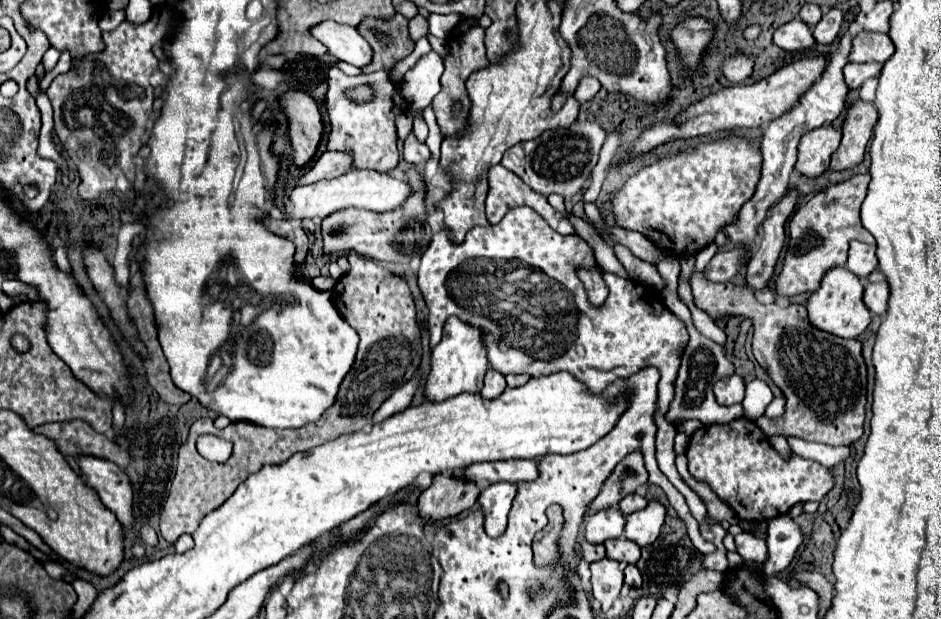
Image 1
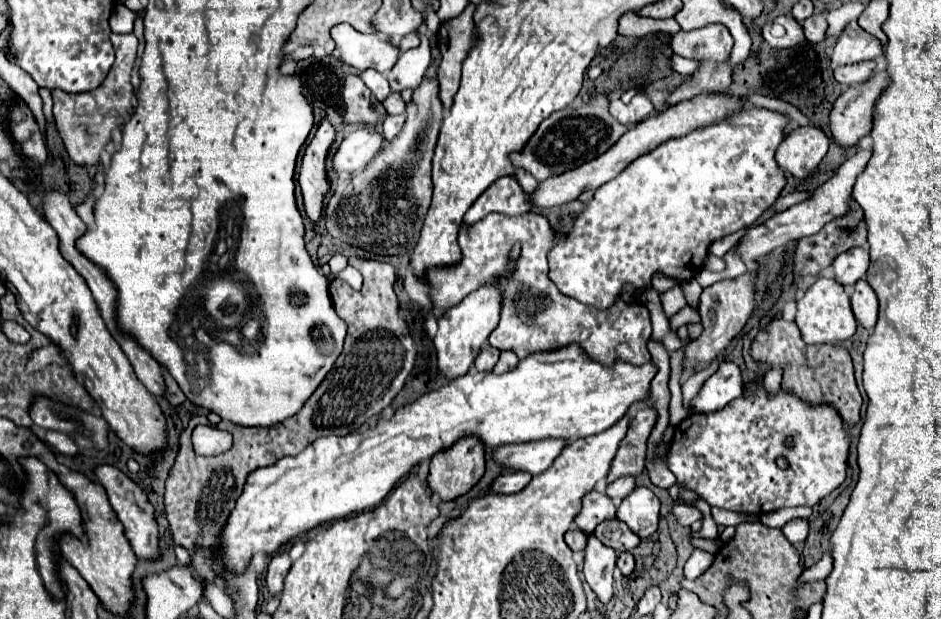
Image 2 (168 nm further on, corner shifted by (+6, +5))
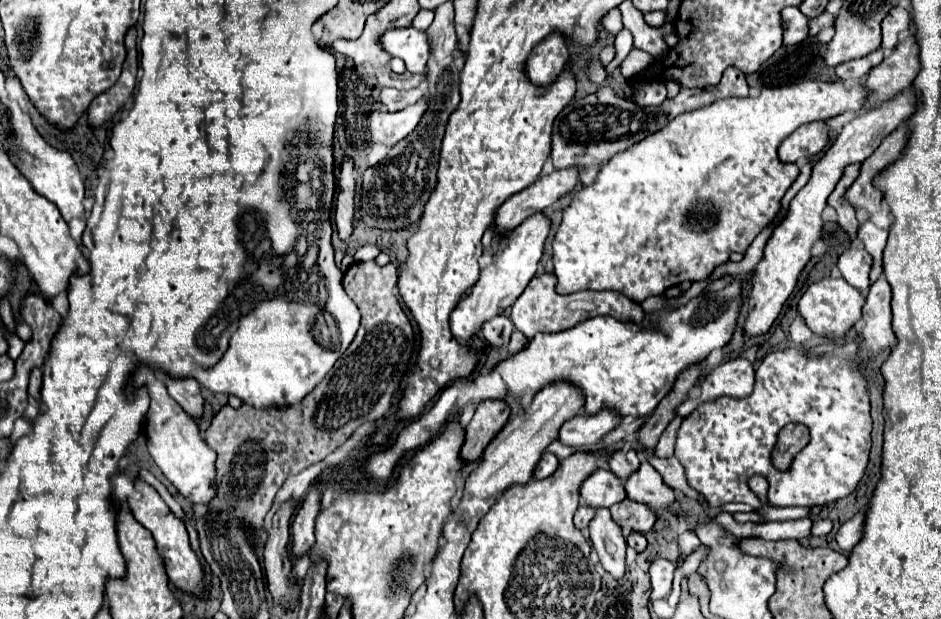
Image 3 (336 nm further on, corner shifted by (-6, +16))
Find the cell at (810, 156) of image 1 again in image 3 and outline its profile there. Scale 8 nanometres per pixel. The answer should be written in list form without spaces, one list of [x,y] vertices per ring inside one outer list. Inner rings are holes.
[[[811,122],[807,126],[799,126],[779,144],[779,160],[803,162],[817,156],[827,144],[829,140],[827,140],[825,122]]]

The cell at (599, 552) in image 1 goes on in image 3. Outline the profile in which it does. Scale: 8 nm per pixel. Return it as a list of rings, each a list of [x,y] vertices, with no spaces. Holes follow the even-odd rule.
[[[581,504],[579,510],[575,512],[575,526],[577,526],[579,530],[583,530],[585,526],[589,526],[589,522],[591,522],[593,516],[595,516],[595,508],[591,508],[591,506],[587,506],[587,504]]]

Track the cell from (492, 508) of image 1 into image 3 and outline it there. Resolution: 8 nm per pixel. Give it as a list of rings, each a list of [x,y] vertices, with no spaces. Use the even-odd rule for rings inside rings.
[[[545,452],[543,458],[541,458],[541,462],[535,468],[535,478],[537,480],[549,478],[557,470],[557,466],[559,466],[559,458],[555,454],[551,454],[551,452]]]

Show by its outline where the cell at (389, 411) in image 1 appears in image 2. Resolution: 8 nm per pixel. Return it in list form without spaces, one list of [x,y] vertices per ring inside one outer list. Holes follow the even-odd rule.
[[[529,211],[519,217],[509,215],[487,215],[479,223],[459,229],[459,247],[461,261],[451,267],[427,269],[425,285],[429,289],[429,315],[435,319],[443,315],[453,305],[459,305],[471,291],[489,285],[501,283],[501,321],[495,331],[489,335],[489,345],[499,351],[513,351],[519,359],[525,359],[531,353],[557,351],[561,347],[579,345],[591,361],[601,365],[613,365],[615,361],[625,361],[631,365],[643,365],[651,361],[647,351],[647,341],[651,337],[651,317],[649,309],[643,303],[625,303],[621,297],[609,309],[595,309],[581,305],[579,301],[563,295],[555,283],[549,279],[547,251],[559,241],[565,239],[565,233],[557,233],[549,219],[541,213]],[[521,243],[521,253],[515,261],[515,271],[509,271],[511,265],[511,247]]]

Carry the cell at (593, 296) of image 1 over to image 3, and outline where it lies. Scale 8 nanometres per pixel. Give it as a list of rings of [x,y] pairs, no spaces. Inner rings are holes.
[[[807,80],[807,82],[791,84],[791,86],[783,86],[783,88],[763,88],[755,98],[717,100],[711,106],[679,114],[661,132],[655,132],[655,134],[643,138],[639,144],[615,154],[607,164],[603,164],[597,180],[591,186],[583,186],[581,190],[575,192],[571,204],[563,212],[561,226],[557,228],[555,238],[553,238],[553,274],[557,276],[557,292],[559,294],[573,294],[579,290],[615,290],[615,292],[621,292],[627,298],[637,300],[641,304],[645,298],[659,296],[671,286],[679,286],[683,282],[697,282],[697,280],[707,278],[717,266],[725,264],[729,260],[729,254],[733,254],[733,252],[745,254],[745,250],[755,240],[755,236],[777,216],[777,212],[781,210],[781,200],[783,200],[785,192],[791,188],[791,184],[799,176],[797,164],[783,164],[777,158],[777,148],[779,148],[781,140],[803,124],[817,122],[817,120],[829,120],[829,118],[841,116],[841,114],[851,112],[851,110],[853,112],[863,110],[867,106],[869,94],[871,94],[871,90],[863,82],[857,82],[851,88],[845,88],[839,80],[837,82]]]

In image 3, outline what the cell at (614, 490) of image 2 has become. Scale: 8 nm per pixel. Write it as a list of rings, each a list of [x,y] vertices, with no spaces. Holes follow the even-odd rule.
[[[633,448],[627,450],[627,452],[615,450],[609,456],[609,468],[611,468],[613,474],[617,474],[625,482],[629,478],[629,474],[635,472],[635,468],[639,468],[639,456],[637,456],[637,452]]]

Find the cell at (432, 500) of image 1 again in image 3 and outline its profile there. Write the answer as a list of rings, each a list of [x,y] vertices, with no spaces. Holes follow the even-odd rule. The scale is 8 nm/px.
[[[485,400],[483,404],[477,406],[475,416],[467,424],[467,434],[465,434],[465,444],[461,450],[461,456],[467,462],[479,460],[485,446],[499,434],[499,430],[505,426],[509,418],[511,408],[507,406],[505,400]]]

